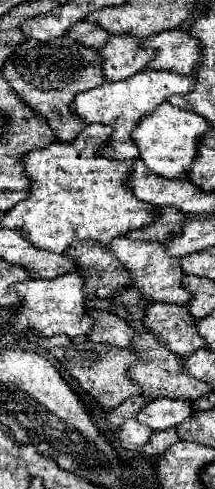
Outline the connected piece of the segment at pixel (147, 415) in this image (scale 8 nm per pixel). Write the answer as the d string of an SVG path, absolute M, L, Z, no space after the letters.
M154 399L140 407L136 419L150 427L152 431L162 431L168 427L176 427L184 423L192 415L192 403L186 399Z

